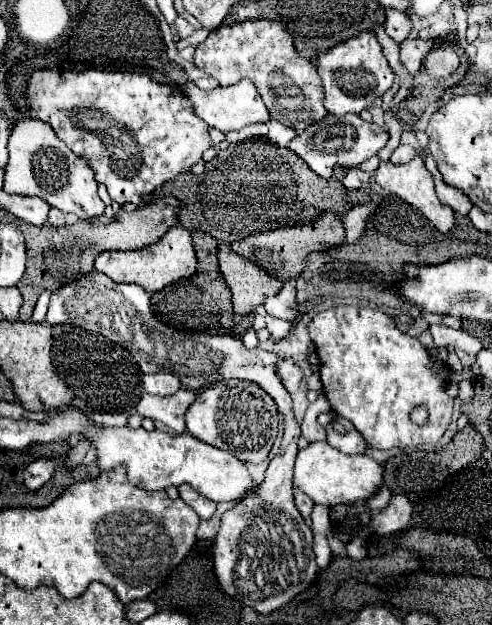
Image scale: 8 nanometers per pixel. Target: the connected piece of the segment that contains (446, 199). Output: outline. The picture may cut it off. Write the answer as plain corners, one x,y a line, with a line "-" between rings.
429,154
429,158
425,158
425,166
427,166
427,170
433,174
433,178
435,178
435,186
437,186
437,196
439,196
439,200
441,200
443,204
451,206
453,210
457,210
459,214
469,214
469,210
471,210
471,206
473,206
471,200
467,198
465,192
461,192
459,188
449,186
449,184
441,178
441,174
439,174
439,170
437,170
437,164
435,164
435,160
433,160
431,154

